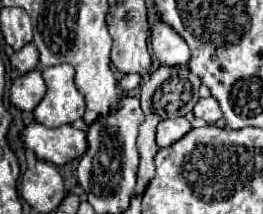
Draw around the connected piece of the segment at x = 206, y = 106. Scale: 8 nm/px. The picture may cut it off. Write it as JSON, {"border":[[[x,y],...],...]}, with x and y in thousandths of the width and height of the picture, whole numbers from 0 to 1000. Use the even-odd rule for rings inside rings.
{"border":[[[810,449],[764,458],[764,467],[741,486],[734,533],[741,533],[749,551],[772,551],[787,579],[810,579],[817,561],[833,561],[833,551],[848,542],[848,523],[840,523],[840,505],[833,505],[833,486],[825,486],[825,467],[817,467]]]}

